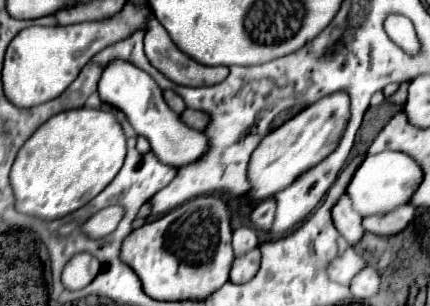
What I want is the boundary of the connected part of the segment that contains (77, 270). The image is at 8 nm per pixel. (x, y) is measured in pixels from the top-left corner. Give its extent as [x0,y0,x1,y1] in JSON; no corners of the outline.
[62,254,100,290]

